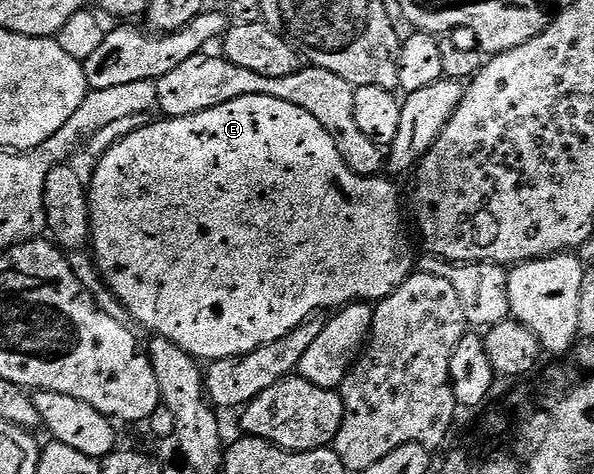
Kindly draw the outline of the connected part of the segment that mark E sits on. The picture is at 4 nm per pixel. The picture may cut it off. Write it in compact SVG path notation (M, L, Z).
M240 96L231 102L223 102L223 106L215 106L211 110L203 110L190 116L170 116L160 119L155 121L154 124L147 125L146 128L145 125L138 126L134 132L128 132L122 140L116 140L111 147L104 149L100 153L101 161L98 162L97 169L93 172L93 180L91 176L87 184L89 189L89 217L91 218L91 255L97 261L97 268L101 272L101 277L108 282L110 293L114 297L117 295L118 302L143 327L150 328L150 333L153 336L163 336L175 342L177 346L187 350L201 362L242 356L259 346L267 346L267 342L275 342L275 338L283 338L283 334L291 334L291 330L298 328L308 316L325 310L321 308L340 310L345 305L354 302L376 302L382 300L385 296L389 296L401 285L401 281L405 279L410 271L409 259L412 258L413 252L409 249L409 240L405 237L404 226L401 225L401 196L397 193L396 186L380 184L380 179L360 176L352 172L347 166L347 162L343 162L343 158L339 154L339 146L335 146L335 138L331 138L331 134L327 134L327 130L323 130L323 126L319 126L319 122L315 118L311 118L311 114L307 114L307 110L303 110L291 102L283 102L279 98L271 98L270 96Z

